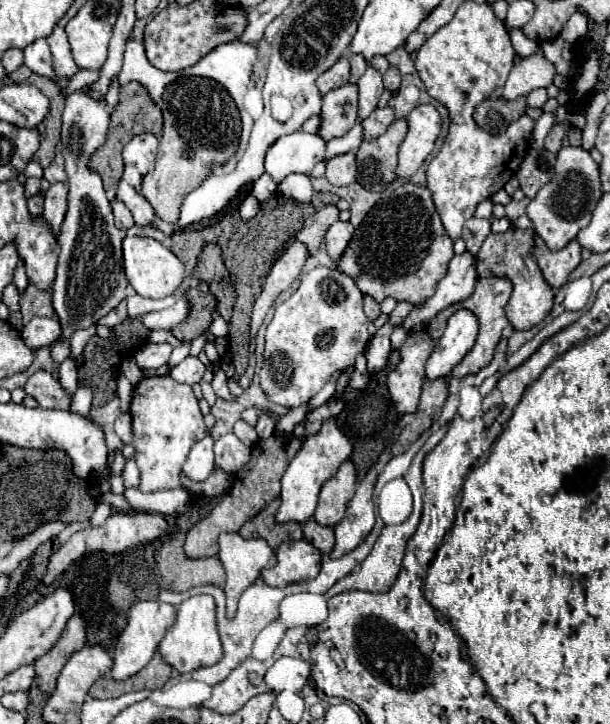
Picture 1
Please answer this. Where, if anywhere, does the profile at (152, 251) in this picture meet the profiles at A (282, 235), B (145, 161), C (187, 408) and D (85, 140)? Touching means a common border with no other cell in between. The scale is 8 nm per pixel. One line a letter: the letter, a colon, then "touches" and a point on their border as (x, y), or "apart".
A: touches (179, 259)
B: apart
C: apart
D: touches (122, 260)

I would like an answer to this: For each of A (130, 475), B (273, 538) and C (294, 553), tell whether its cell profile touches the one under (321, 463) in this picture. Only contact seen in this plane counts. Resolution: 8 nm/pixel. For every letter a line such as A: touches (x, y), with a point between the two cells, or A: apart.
A: apart
B: touches (284, 522)
C: apart

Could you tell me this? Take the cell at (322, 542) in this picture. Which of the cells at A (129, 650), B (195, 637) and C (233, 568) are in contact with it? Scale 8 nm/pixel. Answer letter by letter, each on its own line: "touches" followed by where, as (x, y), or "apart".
A: apart
B: apart
C: apart

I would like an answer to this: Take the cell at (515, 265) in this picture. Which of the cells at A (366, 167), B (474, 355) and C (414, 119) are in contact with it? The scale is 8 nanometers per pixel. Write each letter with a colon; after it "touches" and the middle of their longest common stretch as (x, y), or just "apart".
A: apart
B: touches (510, 293)
C: apart

